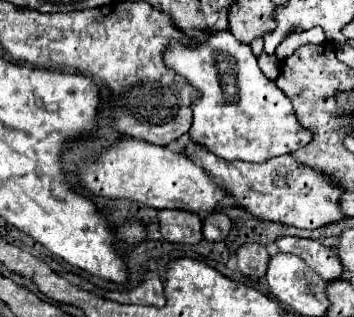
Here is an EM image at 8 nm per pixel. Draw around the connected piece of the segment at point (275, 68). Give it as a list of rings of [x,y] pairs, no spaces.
[[[262,54],[258,58],[258,64],[260,64],[260,70],[270,78],[270,80],[276,80],[278,78],[278,72],[280,72],[280,64],[276,60],[276,56],[268,56],[268,54]]]

